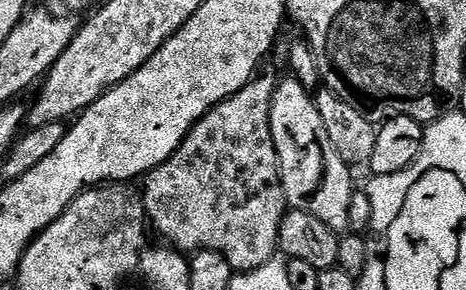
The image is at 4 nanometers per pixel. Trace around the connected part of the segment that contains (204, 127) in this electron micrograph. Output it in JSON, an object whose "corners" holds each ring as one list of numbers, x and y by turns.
{"corners":[[267,72,256,74,251,77,241,90,237,90,237,94,233,94,229,98,225,98,217,106,213,106,207,111,200,120,189,130,189,134,181,142,181,146,171,155,163,164,158,164,153,171,147,173,142,181,141,195,143,205,147,210,147,219,150,227,156,233,160,232,162,239,166,241,170,247,184,253,194,254,204,250,208,252,219,252,229,262,229,266,236,273,252,272,257,270,257,266,265,266,265,262,269,262,279,252,279,231,281,230,281,222,289,211,287,203,287,195,283,189,283,179,279,173,279,159,277,158,277,150,273,146,273,134,271,133,271,99,275,93,277,76]]}

